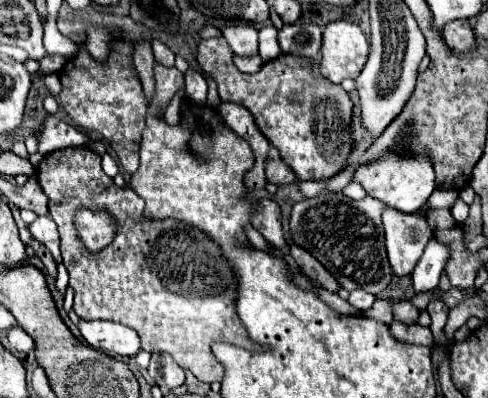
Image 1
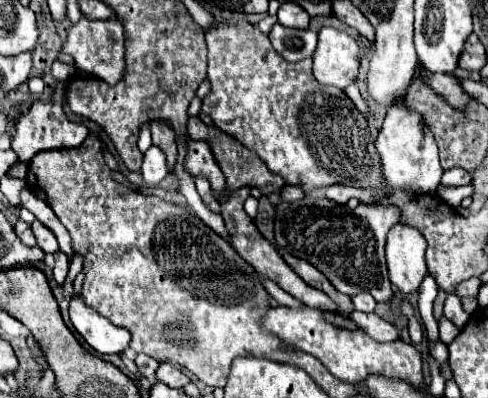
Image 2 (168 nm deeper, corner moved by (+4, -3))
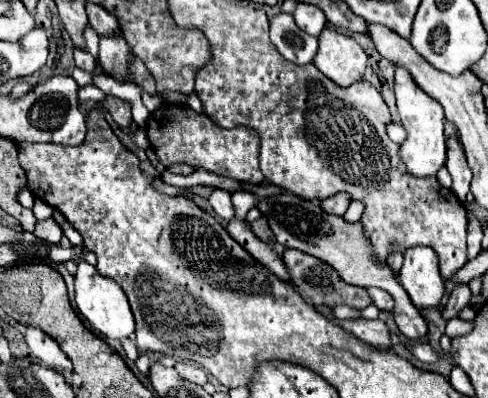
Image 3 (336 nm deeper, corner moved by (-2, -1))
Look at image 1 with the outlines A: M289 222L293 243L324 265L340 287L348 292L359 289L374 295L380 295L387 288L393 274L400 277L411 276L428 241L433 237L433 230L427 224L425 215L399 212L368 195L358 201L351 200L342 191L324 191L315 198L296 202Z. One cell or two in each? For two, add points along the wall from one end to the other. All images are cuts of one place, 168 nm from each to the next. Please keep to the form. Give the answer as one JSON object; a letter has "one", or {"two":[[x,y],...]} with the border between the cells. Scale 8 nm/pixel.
{"A":{"two":[[387,208],[381,213],[382,230],[387,260],[393,273]]}}

